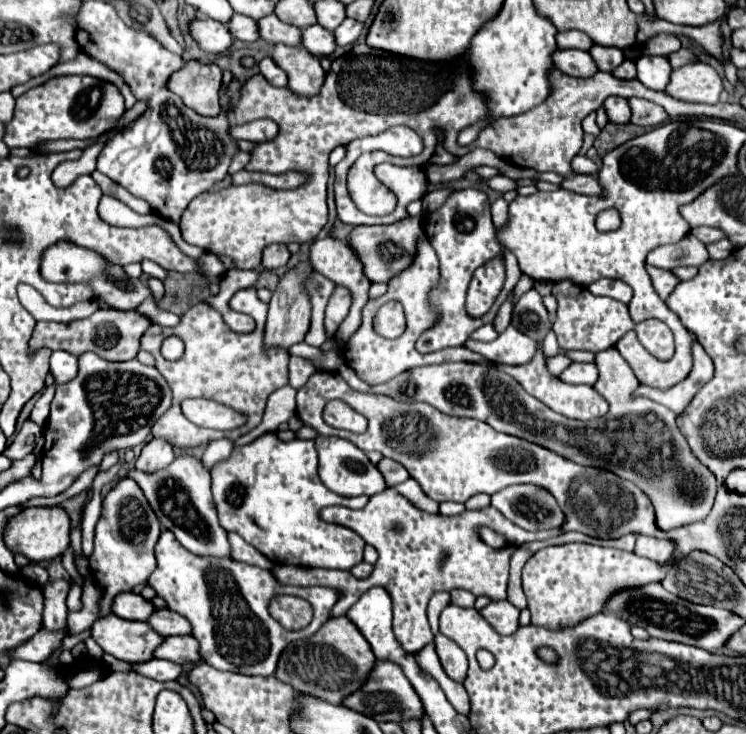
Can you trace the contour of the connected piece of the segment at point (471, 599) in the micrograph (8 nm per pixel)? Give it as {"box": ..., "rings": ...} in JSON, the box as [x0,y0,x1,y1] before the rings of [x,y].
{"box":[451,589,476,608],"rings":[[[454,589],[451,596],[451,603],[458,606],[469,608],[474,607],[476,597],[470,593],[470,591],[464,591],[464,589]]]}

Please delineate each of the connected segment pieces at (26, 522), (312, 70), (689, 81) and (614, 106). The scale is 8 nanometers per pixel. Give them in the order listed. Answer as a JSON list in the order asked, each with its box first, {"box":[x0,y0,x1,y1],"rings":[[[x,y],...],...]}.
[{"box":[4,507,70,561],"rings":[[[28,507],[8,521],[4,533],[6,547],[12,553],[24,553],[30,561],[50,561],[62,555],[70,545],[70,517],[64,507]]]},{"box":[272,43,324,97],"rings":[[[278,43],[274,45],[272,59],[288,73],[288,87],[304,97],[318,95],[322,83],[324,83],[324,69],[320,65],[320,59],[312,55],[306,47],[292,47]]]},{"box":[666,61,722,103],"rings":[[[698,61],[674,69],[666,93],[690,103],[718,103],[722,89],[722,77],[716,73],[716,69]]]},{"box":[604,97,632,123],"rings":[[[608,97],[604,103],[604,109],[612,123],[628,123],[632,117],[628,99],[624,99],[624,97]]]}]

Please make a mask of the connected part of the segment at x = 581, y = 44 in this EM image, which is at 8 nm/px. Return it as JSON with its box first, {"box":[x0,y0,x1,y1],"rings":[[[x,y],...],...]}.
{"box":[556,31,594,51],"rings":[[[564,31],[556,35],[560,49],[582,49],[590,51],[594,47],[594,41],[584,31]]]}

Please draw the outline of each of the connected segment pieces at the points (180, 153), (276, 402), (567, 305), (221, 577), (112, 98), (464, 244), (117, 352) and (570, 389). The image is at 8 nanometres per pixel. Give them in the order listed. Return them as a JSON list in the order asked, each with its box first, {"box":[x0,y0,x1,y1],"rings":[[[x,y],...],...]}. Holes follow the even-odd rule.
[{"box":[76,1,244,225],"rings":[[[88,1],[82,5],[76,21],[76,43],[82,51],[90,51],[90,55],[102,59],[102,63],[114,67],[114,71],[130,83],[136,99],[148,101],[148,111],[140,115],[130,129],[120,131],[106,143],[98,155],[98,171],[134,197],[148,201],[152,213],[178,225],[190,199],[208,191],[216,181],[222,181],[232,157],[238,153],[238,143],[230,137],[230,117],[240,99],[244,81],[232,79],[220,87],[220,113],[216,117],[198,115],[186,107],[178,95],[166,91],[170,75],[182,68],[182,57],[168,51],[150,33],[128,27],[106,1]]]},{"box":[234,385,296,447],"rings":[[[284,385],[284,387],[276,389],[276,391],[268,397],[268,405],[266,405],[262,423],[260,423],[254,431],[250,431],[250,433],[238,437],[238,439],[234,441],[234,447],[242,447],[242,445],[246,445],[246,443],[258,439],[258,437],[264,435],[264,433],[278,431],[278,427],[280,427],[282,423],[288,423],[288,419],[290,419],[292,415],[296,415],[296,389],[292,389],[290,385]]]},{"box":[552,281,634,351],"rings":[[[558,281],[552,285],[552,293],[558,299],[558,313],[554,321],[554,333],[562,351],[584,349],[584,351],[604,351],[614,347],[624,333],[634,329],[634,323],[628,315],[628,307],[610,297],[592,295],[584,285],[572,281]]]},{"box":[148,529,340,675],"rings":[[[168,529],[162,531],[156,543],[156,559],[158,559],[158,567],[154,575],[150,575],[148,583],[156,589],[158,597],[162,597],[168,603],[168,609],[176,613],[184,613],[190,619],[192,635],[200,641],[202,661],[206,661],[208,665],[220,671],[238,671],[244,675],[272,675],[276,671],[280,653],[296,639],[310,639],[326,623],[326,619],[330,617],[330,609],[340,599],[340,591],[334,587],[282,585],[274,581],[274,575],[270,571],[262,571],[260,567],[250,567],[246,563],[238,563],[230,559],[202,559],[198,555],[190,555],[190,551],[186,551],[186,547],[182,547]],[[274,595],[294,595],[306,599],[314,609],[312,623],[302,631],[288,631],[282,625],[278,625],[278,621],[272,619],[268,613],[268,603]]]},{"box":[4,75,126,149],"rings":[[[88,75],[54,77],[54,79],[46,81],[44,85],[38,85],[16,99],[14,117],[12,117],[12,121],[8,121],[4,125],[4,143],[8,147],[30,149],[30,147],[36,147],[40,141],[52,141],[52,139],[96,139],[104,131],[114,129],[114,125],[118,125],[124,111],[126,111],[126,107],[124,107],[122,93],[118,91],[118,87],[114,87],[108,81],[88,77]]]},{"box":[416,189,522,353],"rings":[[[464,189],[464,191],[456,191],[448,197],[448,201],[432,215],[428,215],[424,219],[424,231],[426,237],[430,241],[430,245],[434,247],[436,255],[440,255],[440,283],[438,287],[432,291],[430,295],[430,303],[432,309],[440,313],[440,321],[436,327],[432,327],[430,331],[426,331],[418,343],[416,349],[420,353],[432,353],[438,349],[446,349],[446,347],[456,347],[456,345],[464,345],[466,339],[472,335],[472,331],[476,331],[478,327],[494,321],[498,307],[506,301],[508,293],[514,289],[514,285],[518,283],[522,271],[518,269],[518,261],[514,257],[514,253],[510,253],[496,235],[496,227],[492,223],[490,217],[490,201],[488,195],[484,191],[478,189]],[[494,257],[502,257],[504,259],[504,267],[506,267],[506,281],[504,287],[500,291],[500,297],[494,301],[492,309],[482,315],[482,319],[474,319],[466,313],[466,291],[472,279],[472,273],[488,263]]]},{"box":[30,309,150,361],"rings":[[[102,309],[90,315],[88,319],[78,319],[70,323],[36,323],[34,335],[30,339],[30,347],[48,347],[52,349],[52,341],[60,341],[58,347],[80,357],[86,351],[96,353],[106,361],[130,361],[140,351],[140,337],[150,327],[150,321],[136,311],[116,311],[116,309]]]},{"box":[500,343,608,421],"rings":[[[538,343],[536,355],[532,357],[530,363],[520,366],[500,365],[500,371],[513,377],[530,395],[546,403],[552,411],[558,411],[570,419],[590,421],[596,417],[604,417],[608,413],[608,401],[600,393],[596,393],[592,385],[572,385],[572,383],[564,383],[562,379],[550,375],[550,371],[546,369],[546,355],[542,351],[542,343]]]}]

